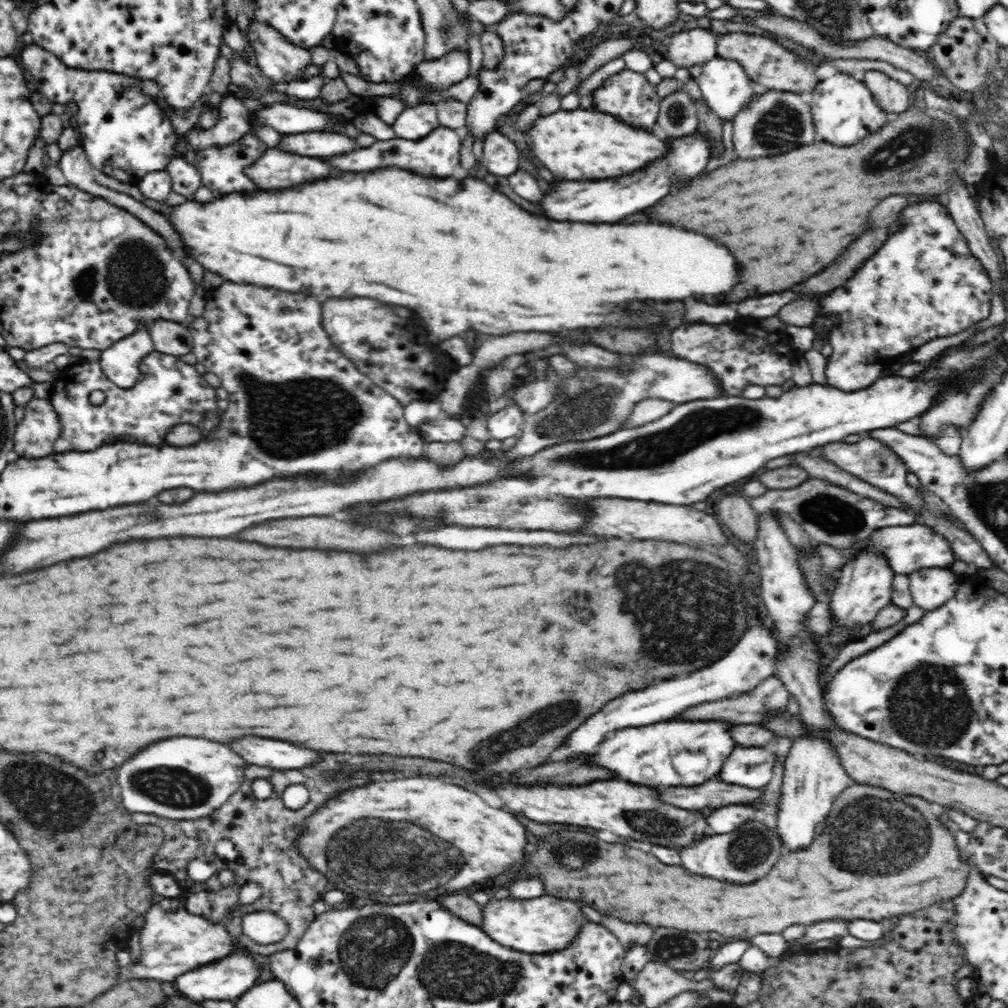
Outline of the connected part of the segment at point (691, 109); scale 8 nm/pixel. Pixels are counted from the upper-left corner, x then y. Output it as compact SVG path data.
M674 90L673 93L660 100L655 123L673 138L682 138L682 136L699 132L699 120L694 100L685 90Z

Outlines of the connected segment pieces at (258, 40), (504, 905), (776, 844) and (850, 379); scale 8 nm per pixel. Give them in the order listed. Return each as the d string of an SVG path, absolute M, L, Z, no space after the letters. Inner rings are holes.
M253 17L249 22L247 41L250 43L250 47L254 49L256 64L263 70L263 73L266 76L269 76L270 80L273 80L273 82L300 81L300 74L302 74L302 72L306 74L308 66L312 64L312 55L310 55L310 51L305 48L300 48L296 44L292 44L275 28L272 28L267 24L255 22Z
M540 896L530 900L492 900L484 906L482 930L502 946L526 954L542 955L568 948L574 936L582 930L584 922L586 916L574 902L558 900L554 896Z
M760 817L758 820L746 822L726 834L708 834L698 842L681 847L678 851L682 858L682 866L694 874L710 876L710 878L716 878L722 882L748 884L748 882L754 882L754 880L760 880L762 876L766 876L784 850L783 842L777 831L774 828L766 827Z
M920 202L920 204L914 204L914 206L906 206L906 208L902 210L902 230L896 235L888 236L882 249L876 251L869 260L866 260L854 276L846 280L840 288L836 288L836 290L824 294L824 297L816 298L816 301L820 303L820 311L818 312L817 320L824 322L822 326L825 329L829 327L832 328L832 331L826 334L828 335L827 340L833 348L832 354L827 358L825 366L827 384L843 390L844 392L854 392L868 388L882 377L882 370L888 366L888 358L882 358L882 356L902 355L902 352L915 350L919 346L937 338L956 335L970 328L970 326L974 326L976 322L986 320L986 318L990 316L990 302L992 302L992 296L994 296L994 289L992 286L993 282L988 276L988 273L986 273L986 269L982 267L978 258L974 257L971 253L966 239L962 237L960 230L956 227L954 221L952 221L948 208L943 207L941 204L938 204L938 202ZM832 313L839 317L839 322L837 324L832 323L828 319Z

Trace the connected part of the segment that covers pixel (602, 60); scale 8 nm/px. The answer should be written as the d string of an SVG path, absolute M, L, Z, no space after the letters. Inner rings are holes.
M628 38L610 39L596 45L596 47L592 48L591 54L582 65L577 85L597 68L604 66L612 59L621 57L625 52L634 50L635 48L636 43Z

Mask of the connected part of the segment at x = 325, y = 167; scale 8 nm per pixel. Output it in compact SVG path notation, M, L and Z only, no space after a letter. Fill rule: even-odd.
M271 147L245 173L262 190L284 190L328 178L334 174L334 168L320 157L300 156Z

